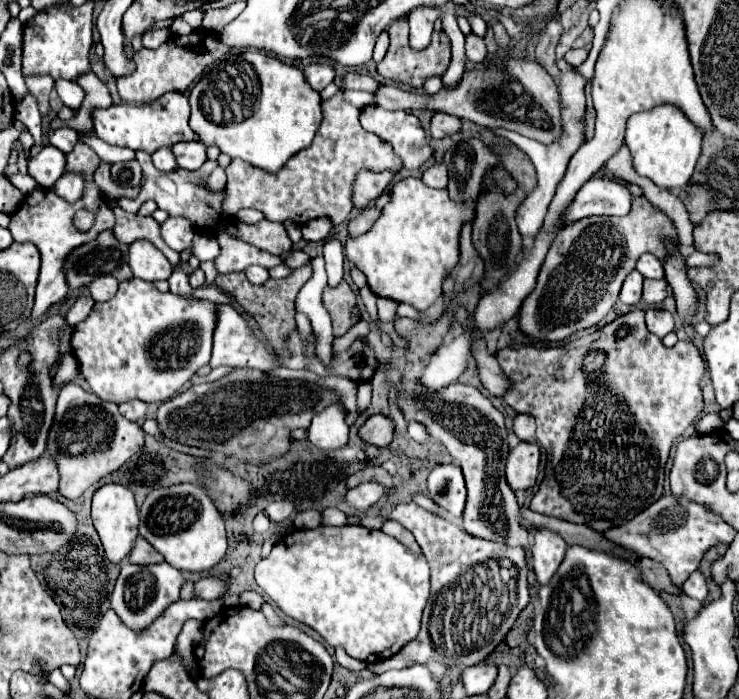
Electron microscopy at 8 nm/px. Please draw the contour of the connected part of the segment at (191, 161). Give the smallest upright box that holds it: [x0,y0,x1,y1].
[173,142,207,172]

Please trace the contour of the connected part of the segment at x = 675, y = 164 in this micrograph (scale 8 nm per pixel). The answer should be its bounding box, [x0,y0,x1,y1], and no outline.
[625,104,703,190]

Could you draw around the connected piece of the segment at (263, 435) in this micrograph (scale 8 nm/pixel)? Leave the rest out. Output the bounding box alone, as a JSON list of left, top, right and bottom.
[157,370,341,464]

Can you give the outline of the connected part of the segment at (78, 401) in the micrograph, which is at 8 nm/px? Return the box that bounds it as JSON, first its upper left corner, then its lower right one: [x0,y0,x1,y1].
[47,384,145,500]

